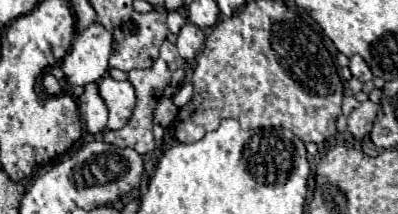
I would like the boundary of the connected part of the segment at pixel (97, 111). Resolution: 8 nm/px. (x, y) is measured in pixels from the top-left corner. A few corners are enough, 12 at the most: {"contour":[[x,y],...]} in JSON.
{"contour":[[96,83],[78,97],[80,113],[92,135],[106,129],[108,109]]}

